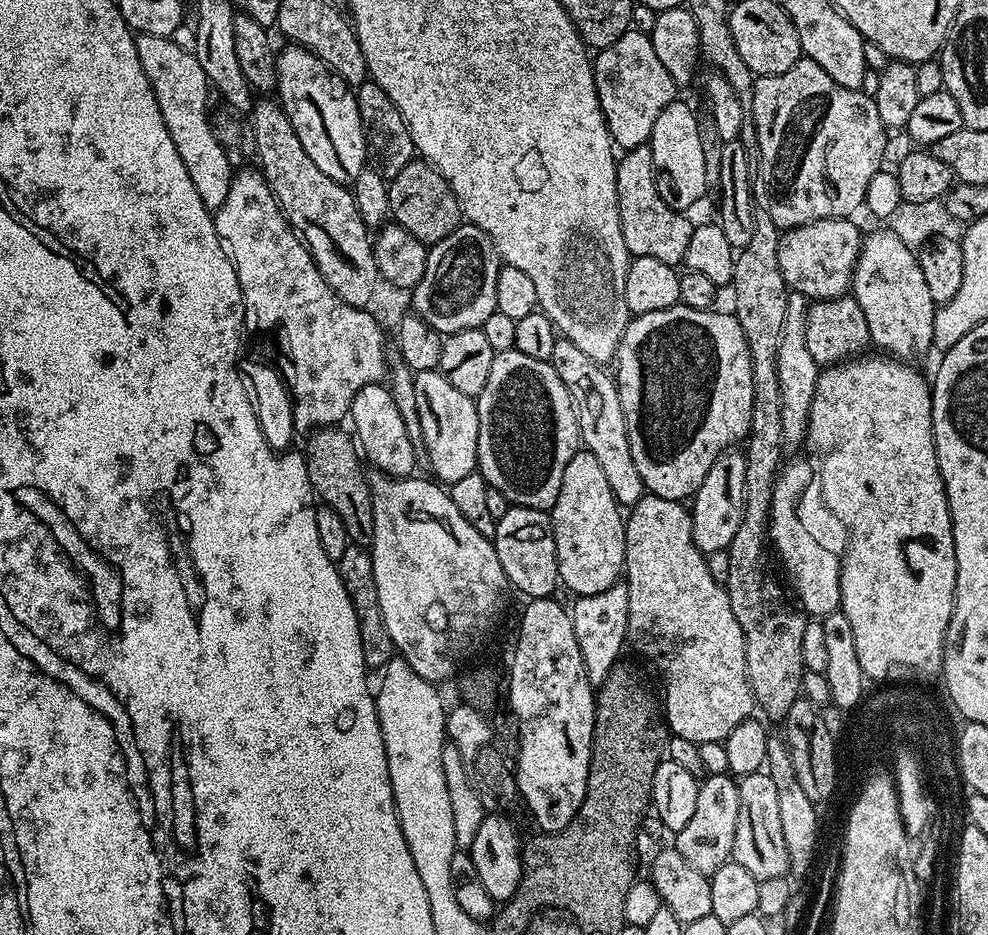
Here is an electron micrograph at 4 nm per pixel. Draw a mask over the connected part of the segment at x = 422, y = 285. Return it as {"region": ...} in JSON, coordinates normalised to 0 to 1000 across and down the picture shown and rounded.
{"region":[[[467,239],[454,252],[432,266],[430,292],[416,309],[416,333],[446,357],[489,351],[502,332],[504,289],[508,279],[500,259],[479,240]]]}

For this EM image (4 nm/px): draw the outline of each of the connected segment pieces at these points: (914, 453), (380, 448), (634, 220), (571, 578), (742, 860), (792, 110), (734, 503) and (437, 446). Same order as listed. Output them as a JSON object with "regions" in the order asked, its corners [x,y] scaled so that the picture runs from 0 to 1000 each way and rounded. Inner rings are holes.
{"regions":[[[[871,379],[861,385],[855,385],[852,389],[843,389],[835,393],[830,399],[826,416],[824,417],[824,430],[820,434],[820,447],[818,448],[818,468],[817,474],[831,475],[834,479],[842,479],[834,488],[834,497],[828,501],[828,517],[830,519],[830,527],[834,530],[836,541],[858,564],[860,576],[858,584],[854,588],[854,594],[850,601],[850,648],[849,653],[856,657],[856,662],[860,664],[860,675],[864,678],[864,695],[868,698],[868,712],[872,712],[876,724],[880,728],[883,727],[907,727],[903,729],[911,729],[914,723],[943,723],[952,718],[955,709],[955,679],[960,676],[960,666],[964,660],[964,649],[968,643],[968,594],[966,593],[966,571],[964,570],[964,555],[962,554],[962,541],[957,533],[957,524],[953,516],[953,507],[949,503],[949,490],[945,481],[945,464],[943,463],[943,417],[940,407],[935,407],[935,402],[930,398],[930,393],[924,391],[922,388],[906,384],[898,379],[886,379],[887,381],[879,381],[880,379]]],[[[388,410],[371,411],[366,413],[366,417],[362,417],[362,421],[356,427],[355,449],[360,457],[358,466],[362,472],[363,482],[371,493],[373,490],[380,504],[406,511],[418,508],[417,503],[422,499],[418,478],[414,465],[411,464],[410,452],[407,451],[407,446],[399,432],[399,426]]],[[[656,154],[635,159],[623,173],[623,202],[626,203],[626,233],[630,255],[637,275],[666,276],[666,280],[684,284],[691,279],[694,263],[698,263],[701,236],[696,236],[691,226],[670,216],[666,207],[662,169]]],[[[585,481],[581,490],[573,494],[569,520],[557,551],[567,625],[575,628],[583,637],[609,635],[609,631],[624,625],[632,610],[634,556],[629,540],[623,538],[617,524],[617,516],[613,516],[609,498],[599,483]]],[[[776,825],[748,831],[747,888],[743,888],[741,920],[755,926],[767,942],[787,939],[799,932],[796,901],[791,897],[791,874],[787,867],[787,844]]],[[[811,62],[807,68],[800,71],[800,75],[796,75],[791,79],[764,82],[761,92],[760,122],[765,142],[767,143],[767,160],[770,167],[770,185],[763,196],[763,214],[768,221],[775,225],[775,229],[779,229],[779,234],[783,236],[785,244],[797,246],[807,244],[813,240],[819,240],[825,235],[858,233],[863,230],[862,226],[866,221],[869,220],[870,222],[876,217],[878,199],[881,197],[881,193],[885,190],[887,184],[892,183],[894,175],[891,174],[895,171],[895,157],[899,154],[900,145],[893,126],[889,126],[889,113],[884,104],[878,103],[869,94],[848,92],[848,88],[844,88],[844,83],[840,83],[840,79],[836,79],[836,75],[832,75],[832,71],[828,71],[828,66]]],[[[738,481],[731,484],[719,498],[711,520],[706,520],[698,535],[702,580],[711,591],[731,589],[743,580],[743,571],[751,559],[751,545],[755,533],[755,490],[752,482]]],[[[443,396],[420,399],[420,429],[427,463],[434,486],[434,502],[446,519],[456,520],[472,511],[472,507],[483,504],[484,497],[484,439],[479,425],[468,421],[451,409]],[[438,506],[438,507],[437,507]],[[441,509],[442,510],[441,510]]]]}

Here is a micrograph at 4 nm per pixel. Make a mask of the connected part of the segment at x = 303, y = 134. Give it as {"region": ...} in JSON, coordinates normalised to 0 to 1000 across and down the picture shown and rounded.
{"region":[[[287,49],[283,51],[279,61],[279,92],[278,97],[283,98],[281,110],[293,124],[301,140],[302,149],[315,172],[322,178],[326,185],[336,190],[338,195],[349,199],[356,199],[362,186],[370,179],[370,155],[368,153],[368,136],[362,122],[362,109],[359,97],[345,81],[338,80],[335,73],[323,64],[316,56],[303,49]]]}

